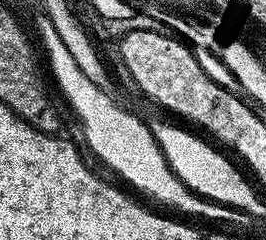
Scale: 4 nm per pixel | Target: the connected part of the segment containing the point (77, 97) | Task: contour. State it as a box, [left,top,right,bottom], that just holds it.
[36,19,246,223]

